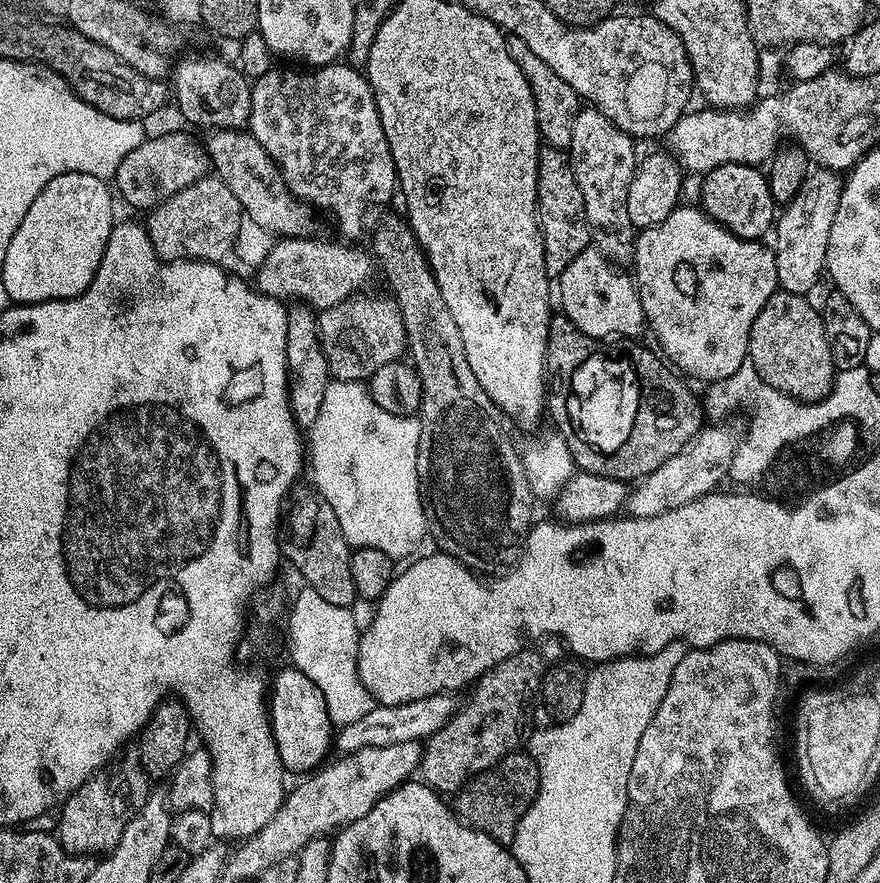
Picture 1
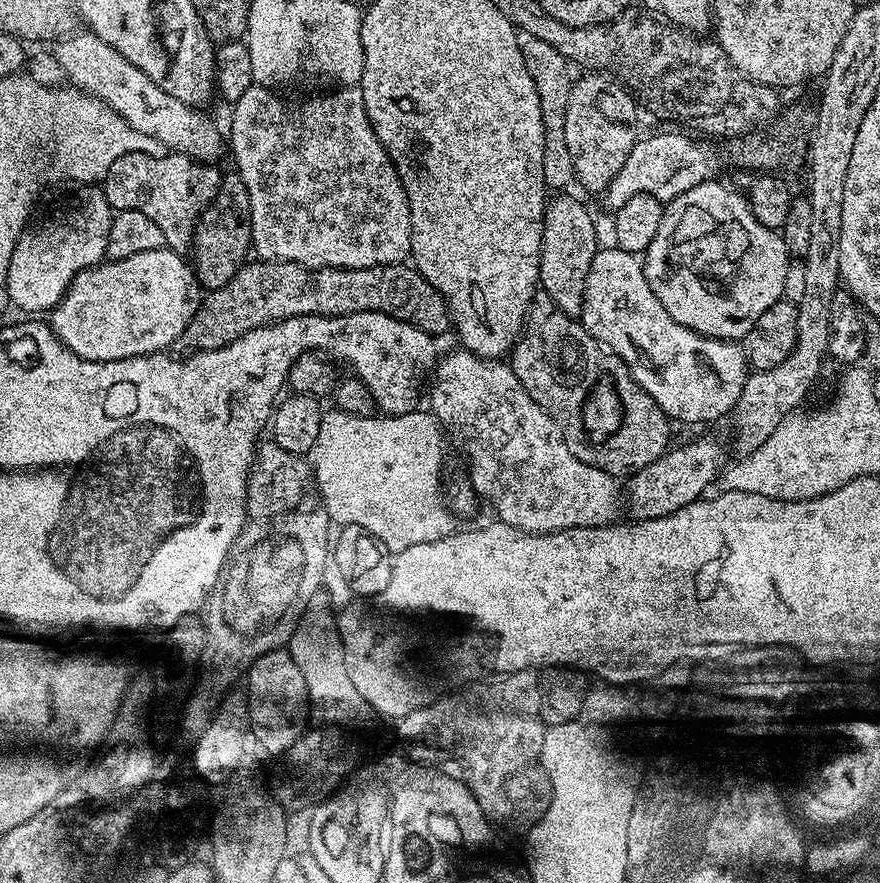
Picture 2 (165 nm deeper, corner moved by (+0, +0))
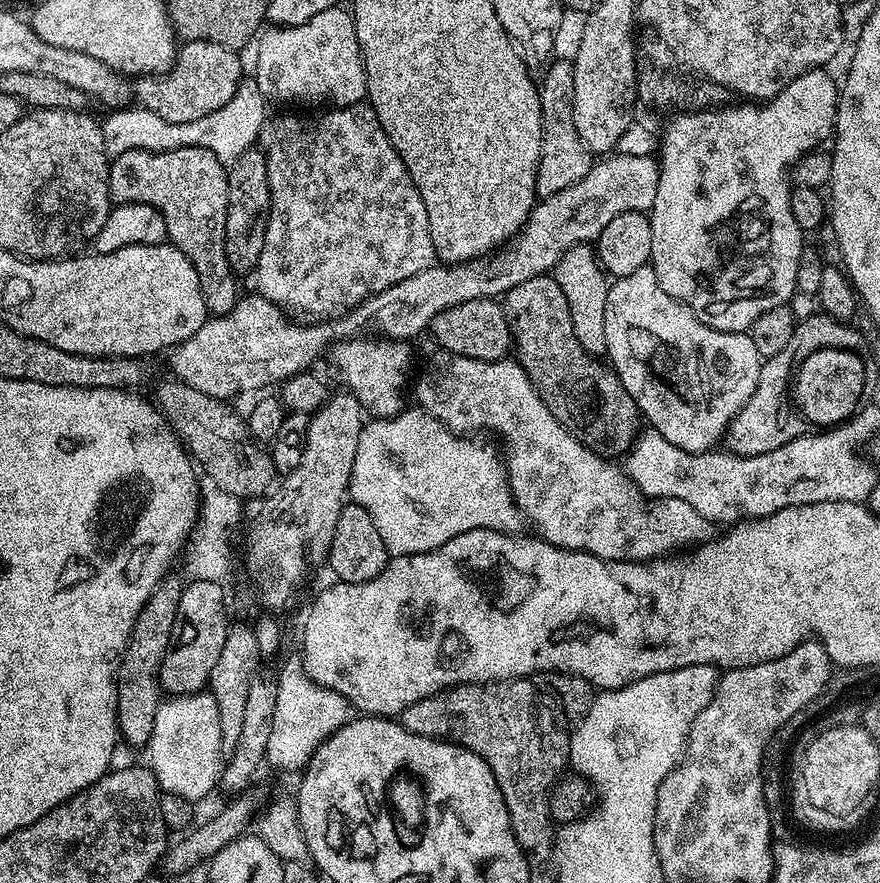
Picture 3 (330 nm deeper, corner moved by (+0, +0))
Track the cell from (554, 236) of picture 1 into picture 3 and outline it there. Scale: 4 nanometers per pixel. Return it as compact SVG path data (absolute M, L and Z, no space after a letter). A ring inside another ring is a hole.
M581 242L575 244L570 250L566 250L560 261L556 263L554 275L558 286L562 286L562 294L566 294L566 302L570 306L570 322L574 322L574 338L582 342L582 350L586 350L594 357L603 357L608 351L606 346L606 294L610 280L603 266L600 265L595 247L591 243Z

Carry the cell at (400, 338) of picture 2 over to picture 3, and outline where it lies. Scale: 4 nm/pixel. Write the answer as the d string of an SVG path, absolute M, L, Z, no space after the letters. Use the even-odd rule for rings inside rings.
M356 334L351 338L337 339L331 345L332 364L344 383L341 385L351 392L369 417L387 418L404 411L404 387L407 384L409 387L410 377L413 375L412 346L411 343L390 340L380 334Z

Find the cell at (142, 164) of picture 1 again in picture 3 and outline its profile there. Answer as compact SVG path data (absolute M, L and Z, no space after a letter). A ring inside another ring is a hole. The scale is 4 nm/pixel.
M179 148L169 152L147 152L130 150L115 157L108 166L108 185L116 204L145 204L154 206L166 222L168 240L198 270L198 282L202 286L202 298L212 316L224 316L240 299L241 289L236 289L237 273L232 271L226 258L224 235L226 234L226 214L228 213L228 168L210 150L205 148Z

